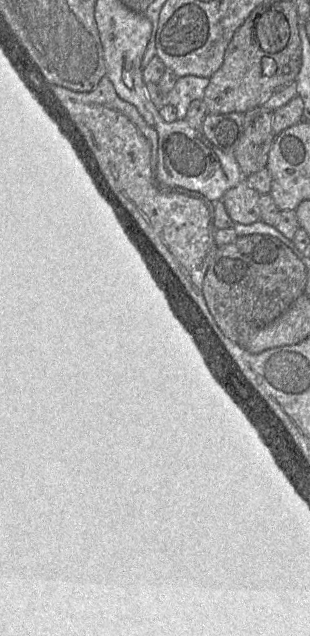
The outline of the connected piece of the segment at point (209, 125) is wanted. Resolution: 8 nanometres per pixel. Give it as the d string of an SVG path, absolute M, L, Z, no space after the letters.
M207 113L201 132L218 148L234 153L244 130L244 113Z

